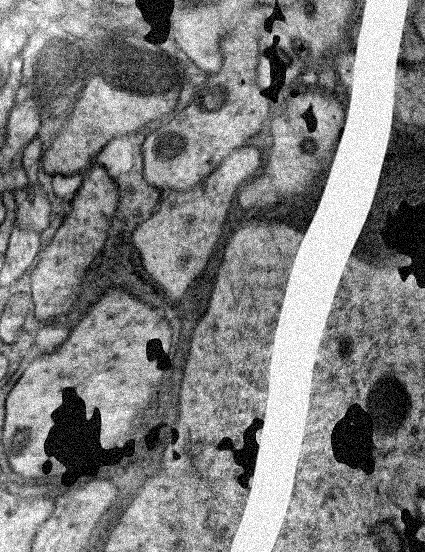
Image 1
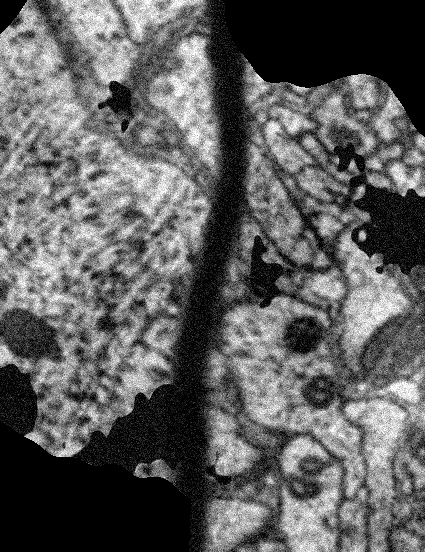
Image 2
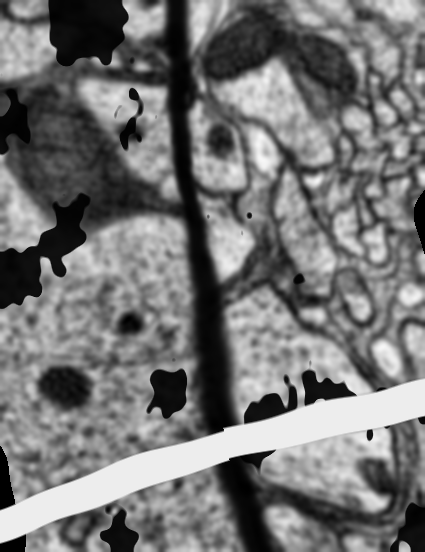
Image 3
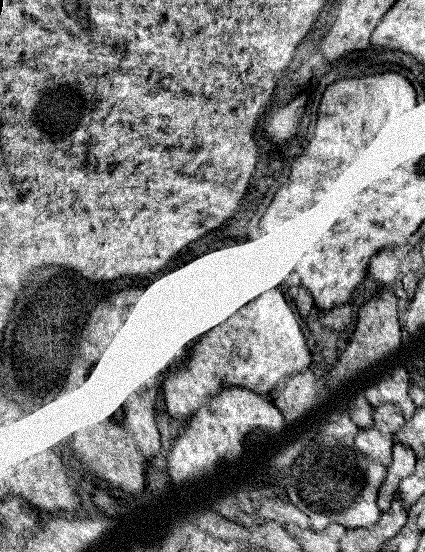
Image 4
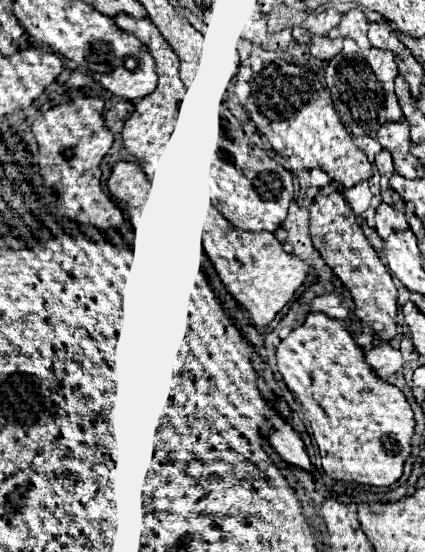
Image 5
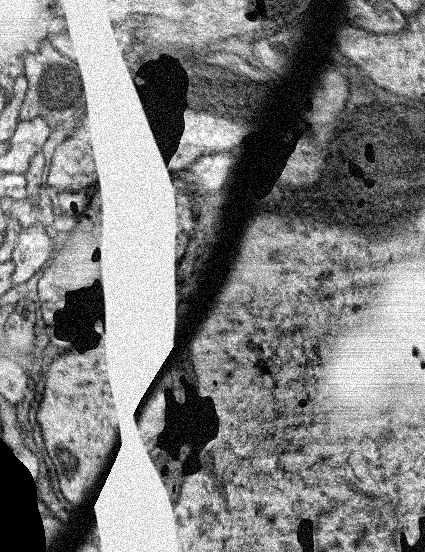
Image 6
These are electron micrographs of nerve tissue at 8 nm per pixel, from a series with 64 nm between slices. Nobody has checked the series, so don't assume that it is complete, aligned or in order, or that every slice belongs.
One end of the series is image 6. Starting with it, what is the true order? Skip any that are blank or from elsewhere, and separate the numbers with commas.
6, 3, 1, 2, 4, 5

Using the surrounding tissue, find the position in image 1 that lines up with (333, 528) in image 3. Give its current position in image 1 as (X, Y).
(59, 495)

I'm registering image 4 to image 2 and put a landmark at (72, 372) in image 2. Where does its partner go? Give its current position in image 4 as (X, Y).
(36, 170)

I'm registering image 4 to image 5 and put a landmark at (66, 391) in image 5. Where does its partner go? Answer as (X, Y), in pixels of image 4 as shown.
(105, 125)

